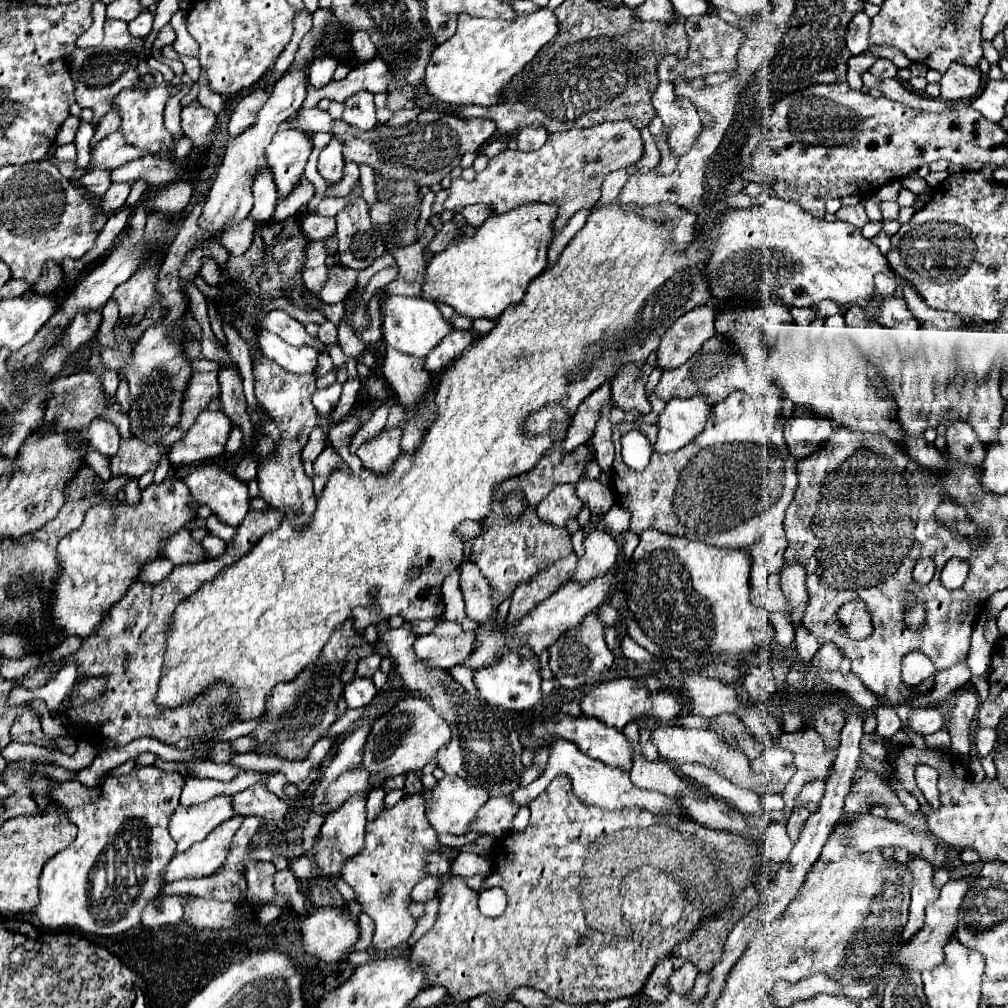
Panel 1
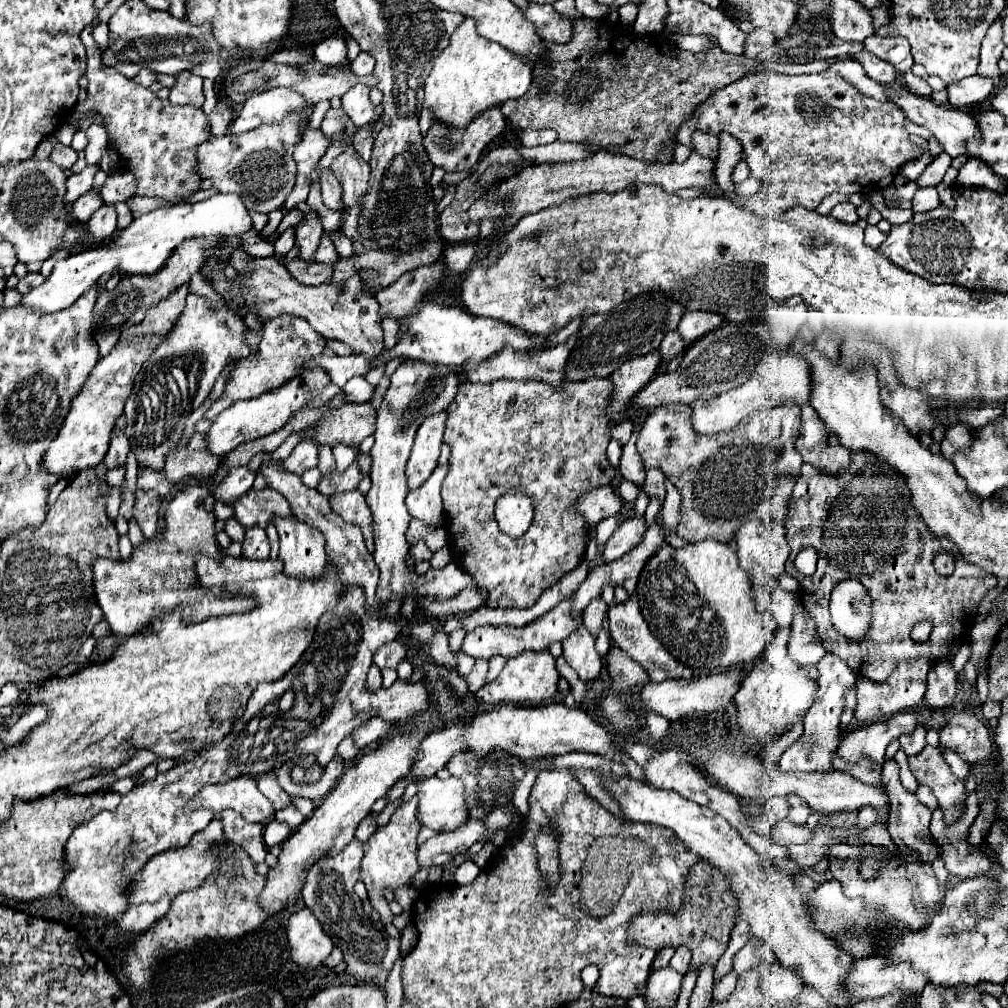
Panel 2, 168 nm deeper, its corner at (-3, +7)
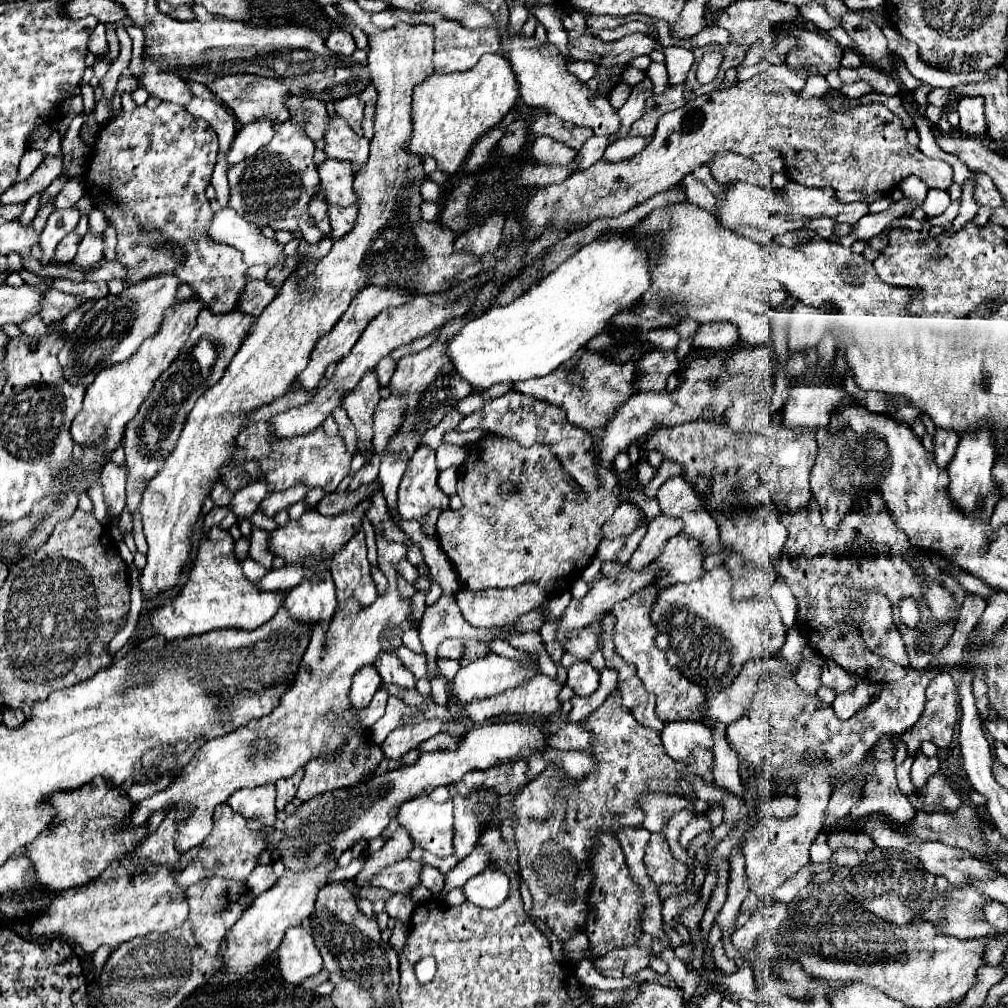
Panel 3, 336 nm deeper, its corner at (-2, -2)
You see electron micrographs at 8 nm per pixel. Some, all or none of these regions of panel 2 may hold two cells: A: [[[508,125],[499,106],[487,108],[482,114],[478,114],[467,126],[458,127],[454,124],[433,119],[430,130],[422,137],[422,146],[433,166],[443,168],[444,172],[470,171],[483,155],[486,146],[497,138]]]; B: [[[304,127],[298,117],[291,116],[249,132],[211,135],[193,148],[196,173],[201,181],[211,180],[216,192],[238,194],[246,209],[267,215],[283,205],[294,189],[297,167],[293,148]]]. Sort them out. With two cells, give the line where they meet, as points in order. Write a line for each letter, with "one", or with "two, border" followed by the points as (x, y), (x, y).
A: one
B: one

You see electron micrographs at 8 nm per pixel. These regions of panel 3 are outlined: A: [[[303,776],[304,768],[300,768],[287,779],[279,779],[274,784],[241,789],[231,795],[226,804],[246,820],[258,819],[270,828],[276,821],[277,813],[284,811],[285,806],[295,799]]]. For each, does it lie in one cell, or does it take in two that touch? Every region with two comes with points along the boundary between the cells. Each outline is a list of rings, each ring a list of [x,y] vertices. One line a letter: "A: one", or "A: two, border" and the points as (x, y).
A: two, border (274, 784), (275, 798), (277, 812)

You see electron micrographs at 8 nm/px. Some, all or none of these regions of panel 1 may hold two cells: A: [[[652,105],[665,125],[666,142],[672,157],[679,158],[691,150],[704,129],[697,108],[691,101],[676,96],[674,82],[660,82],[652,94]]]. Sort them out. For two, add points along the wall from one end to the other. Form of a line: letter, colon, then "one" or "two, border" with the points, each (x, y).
A: one

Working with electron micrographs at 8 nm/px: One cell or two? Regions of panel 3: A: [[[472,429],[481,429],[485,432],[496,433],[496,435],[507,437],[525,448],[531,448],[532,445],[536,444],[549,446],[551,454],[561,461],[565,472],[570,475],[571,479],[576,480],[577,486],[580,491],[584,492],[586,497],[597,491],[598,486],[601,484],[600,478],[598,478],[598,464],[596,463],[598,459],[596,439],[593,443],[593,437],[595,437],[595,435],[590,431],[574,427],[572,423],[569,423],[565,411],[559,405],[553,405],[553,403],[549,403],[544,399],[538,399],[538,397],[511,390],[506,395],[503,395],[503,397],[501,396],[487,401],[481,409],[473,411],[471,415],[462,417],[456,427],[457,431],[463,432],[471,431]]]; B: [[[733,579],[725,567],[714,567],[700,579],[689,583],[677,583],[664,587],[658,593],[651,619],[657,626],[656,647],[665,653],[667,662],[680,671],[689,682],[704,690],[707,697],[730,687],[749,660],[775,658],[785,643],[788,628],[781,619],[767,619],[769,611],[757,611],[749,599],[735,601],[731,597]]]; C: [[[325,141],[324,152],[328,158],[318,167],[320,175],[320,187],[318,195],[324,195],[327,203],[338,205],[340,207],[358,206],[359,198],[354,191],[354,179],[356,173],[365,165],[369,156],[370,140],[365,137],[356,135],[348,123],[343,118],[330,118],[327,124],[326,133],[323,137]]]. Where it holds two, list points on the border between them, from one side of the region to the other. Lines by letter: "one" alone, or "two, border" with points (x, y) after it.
A: one
B: one
C: two, border (328, 158), (348, 159), (357, 172)

